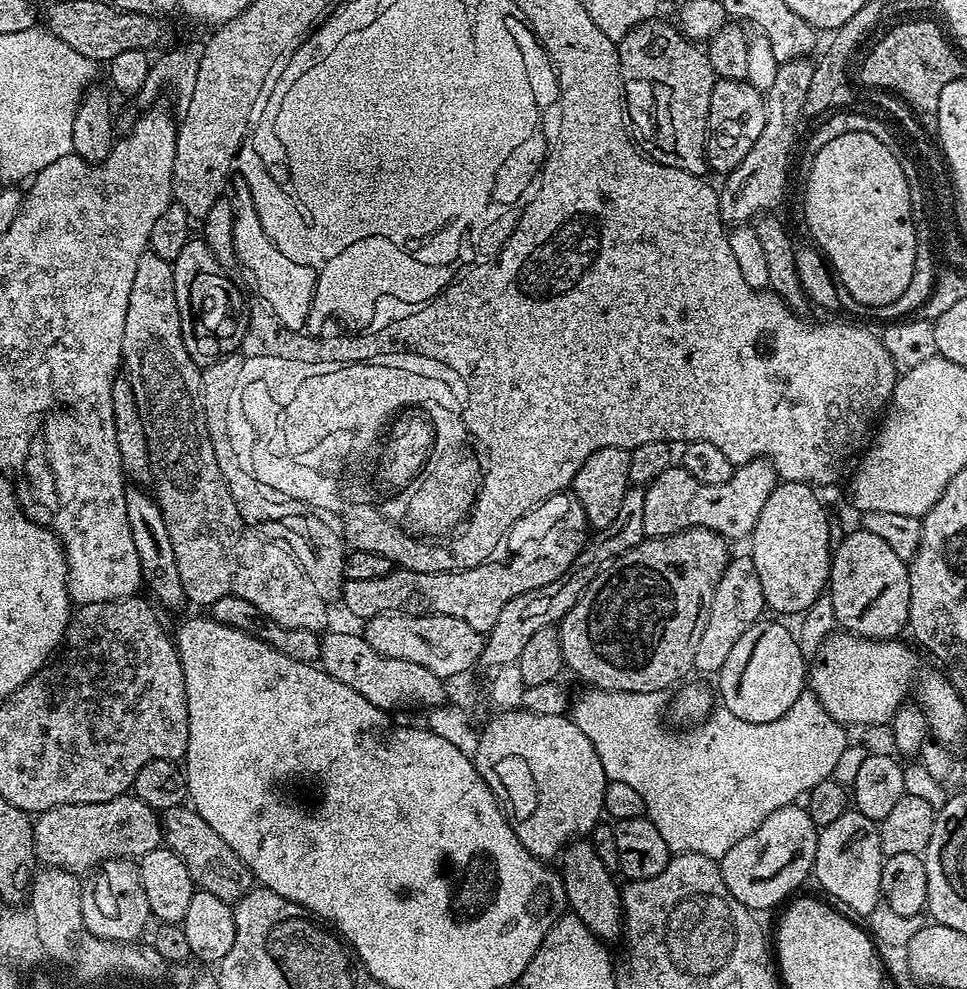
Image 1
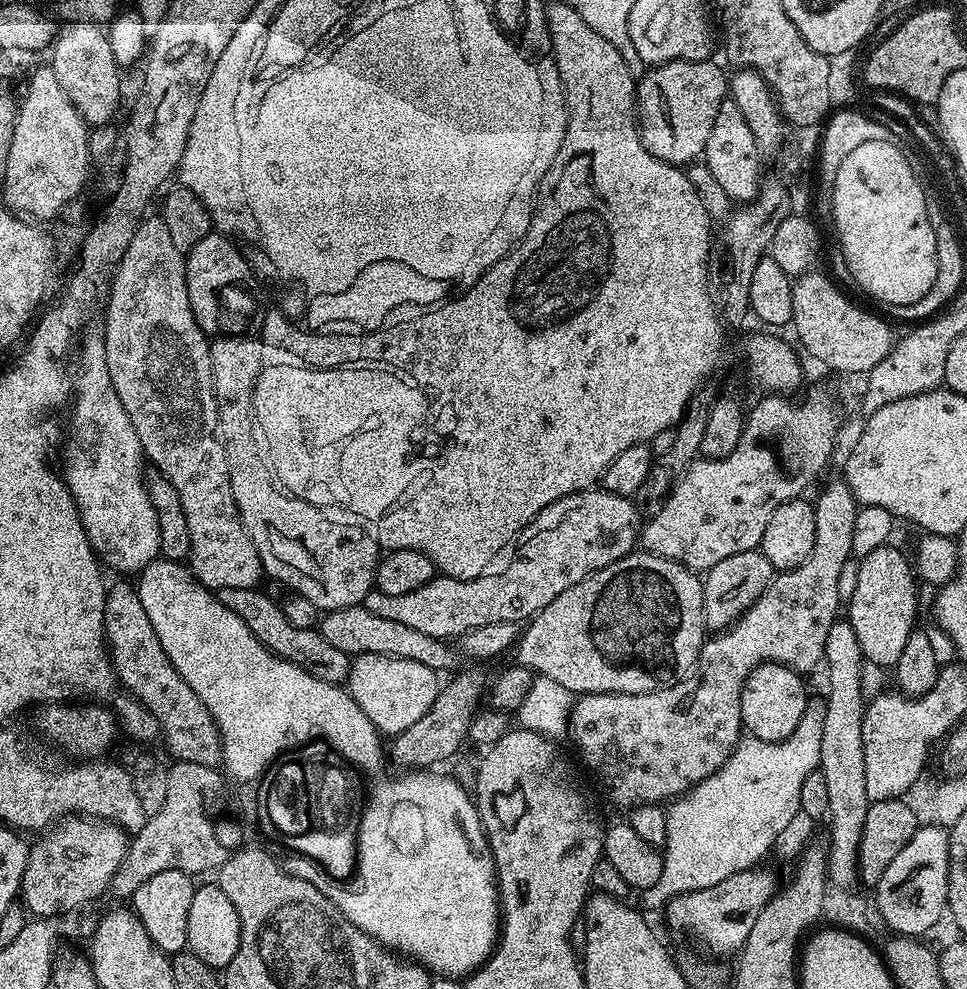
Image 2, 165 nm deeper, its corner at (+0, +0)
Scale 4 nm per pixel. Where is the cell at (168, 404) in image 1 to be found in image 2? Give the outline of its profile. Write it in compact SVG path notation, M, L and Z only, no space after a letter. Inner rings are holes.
M149 215L140 221L134 230L134 238L130 238L130 246L122 254L120 263L114 269L110 280L112 293L107 293L108 309L104 312L104 329L102 335L106 346L106 364L110 366L110 378L114 382L114 390L118 390L118 398L122 398L122 406L126 406L126 414L130 414L130 422L134 422L134 430L138 434L141 453L152 459L151 467L162 476L167 476L168 481L178 490L178 498L182 498L182 510L186 510L186 523L190 526L190 571L198 583L209 590L221 588L255 588L261 582L262 565L260 555L254 542L248 537L244 524L240 521L240 511L236 509L232 483L228 473L228 453L224 451L224 441L218 431L218 410L216 409L216 389L212 386L212 363L210 362L210 340L198 326L194 318L194 310L190 310L190 294L186 290L186 266L184 265L185 253L174 246L170 238L170 229L167 228L163 215Z

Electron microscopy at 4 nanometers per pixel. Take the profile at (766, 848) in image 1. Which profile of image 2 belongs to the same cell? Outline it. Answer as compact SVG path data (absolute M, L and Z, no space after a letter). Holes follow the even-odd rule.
M764 866L747 868L744 872L726 878L726 882L718 882L718 886L710 886L701 892L681 892L675 896L666 905L668 924L676 932L693 936L710 951L731 957L744 947L750 929L754 927L754 918L762 914L762 910L777 891L778 883L776 884L775 878Z

